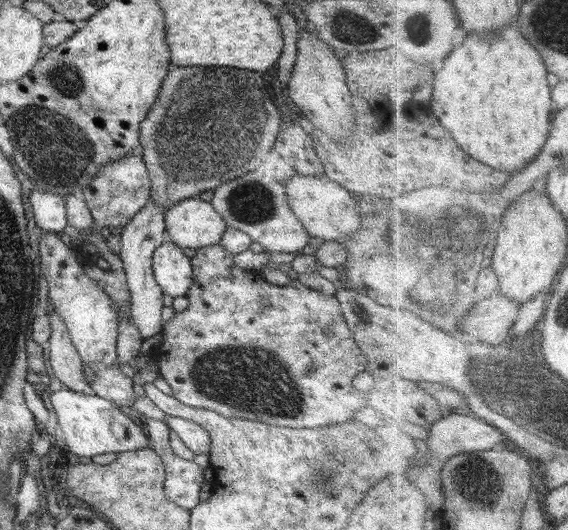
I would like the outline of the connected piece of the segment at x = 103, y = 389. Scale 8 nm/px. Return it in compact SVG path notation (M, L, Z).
M103 363L84 365L84 375L95 395L119 407L131 407L135 401L134 382L118 366Z

